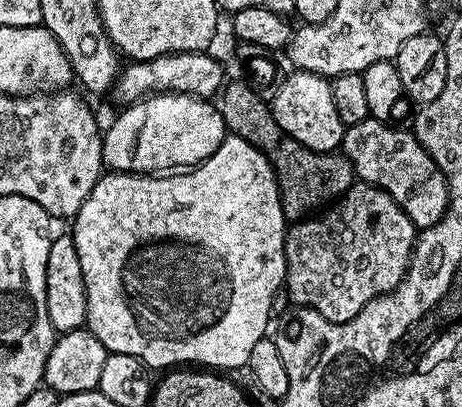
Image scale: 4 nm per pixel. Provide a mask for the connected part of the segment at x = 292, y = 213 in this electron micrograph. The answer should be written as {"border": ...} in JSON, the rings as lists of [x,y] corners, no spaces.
{"border":[[[227,80],[223,84],[220,90],[222,118],[233,136],[255,145],[272,163],[274,174],[278,176],[282,210],[287,219],[302,219],[313,214],[319,206],[329,206],[356,184],[354,168],[348,158],[338,151],[317,153],[283,133],[276,123],[273,108],[268,104],[267,98],[265,101],[258,94],[261,92],[249,80],[241,80]]]}

